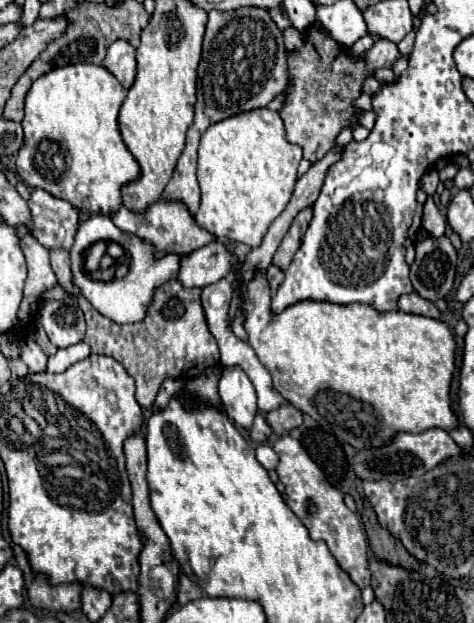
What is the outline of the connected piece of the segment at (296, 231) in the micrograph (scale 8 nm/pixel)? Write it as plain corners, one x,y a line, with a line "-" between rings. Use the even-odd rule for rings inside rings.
305,208
305,210
301,210
301,212
295,216
295,220
293,220
289,232
285,234
281,246
277,248
277,252
275,252
275,256
273,256
273,264
275,264
277,268
281,268
281,270
287,270
287,268
289,268
289,264
291,264
295,252
299,250
299,244
301,244
301,238
303,238
303,234
305,234
307,226
309,226
309,220
311,220
311,208

